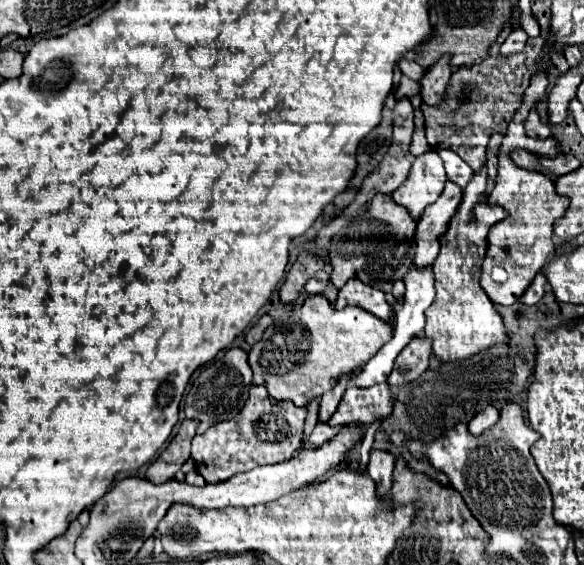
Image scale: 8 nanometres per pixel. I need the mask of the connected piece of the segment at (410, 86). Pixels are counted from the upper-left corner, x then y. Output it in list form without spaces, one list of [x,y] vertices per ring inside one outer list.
[[[405,76],[401,78],[401,84],[399,84],[399,88],[395,90],[395,96],[397,96],[397,98],[407,96],[407,98],[411,100],[413,108],[419,108],[419,106],[423,104],[423,100],[421,100],[421,92],[419,92],[419,82],[409,80],[409,78],[405,78]]]

